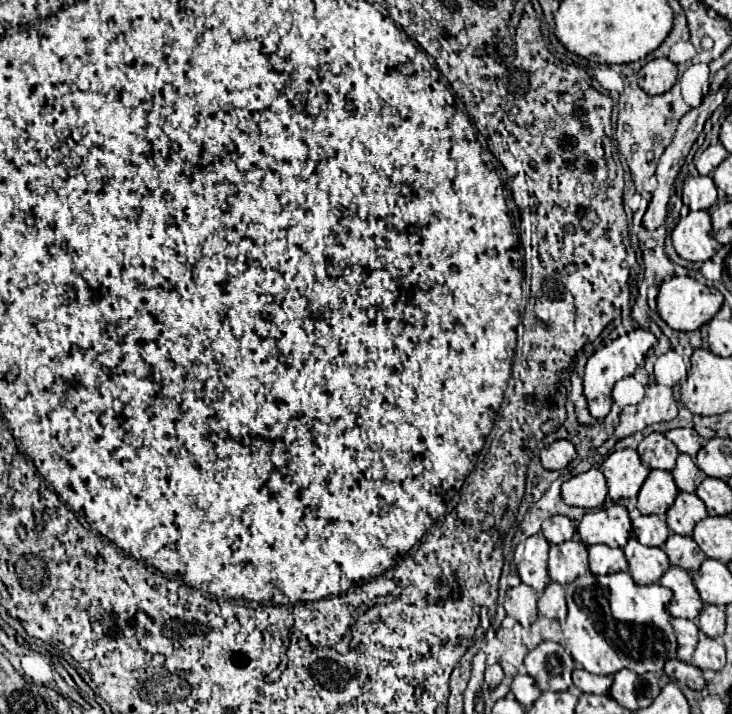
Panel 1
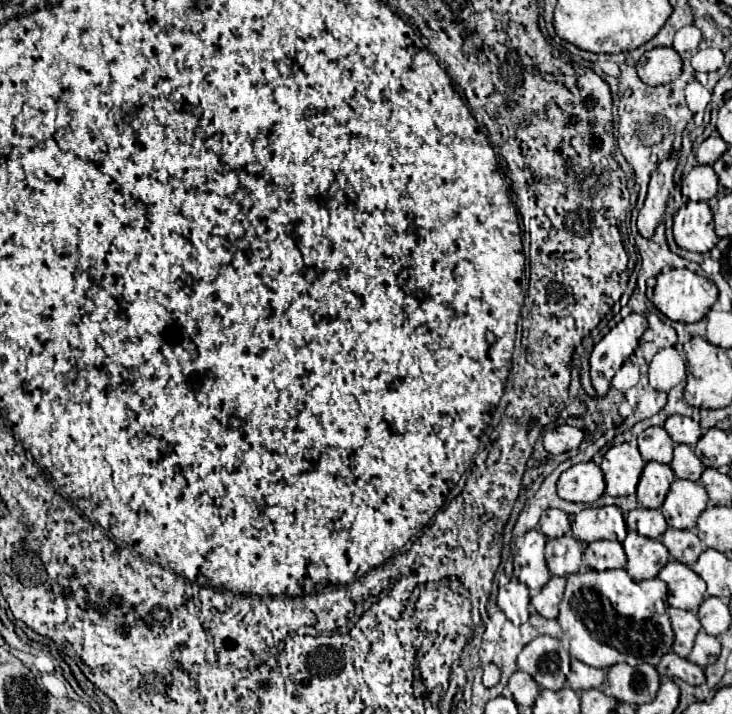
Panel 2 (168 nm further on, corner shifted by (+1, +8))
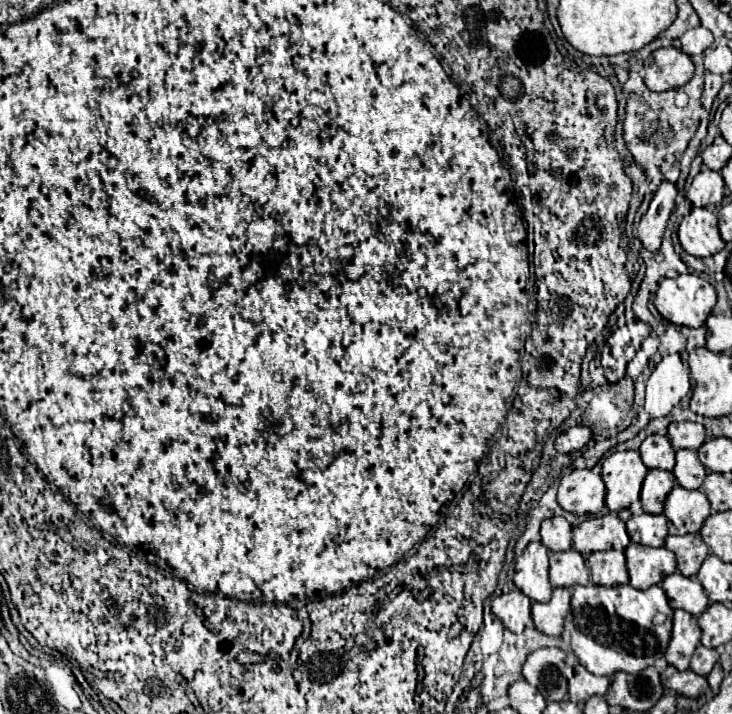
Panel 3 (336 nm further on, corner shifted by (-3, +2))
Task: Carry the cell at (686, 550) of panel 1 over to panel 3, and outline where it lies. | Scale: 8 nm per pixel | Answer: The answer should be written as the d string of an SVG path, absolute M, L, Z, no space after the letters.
M684 534L684 536L668 536L666 548L676 554L678 572L684 576L694 576L700 570L700 564L708 556L708 546L700 538L700 534Z

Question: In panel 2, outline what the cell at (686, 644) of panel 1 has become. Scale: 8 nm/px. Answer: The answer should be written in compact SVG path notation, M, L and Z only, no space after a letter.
M668 608L670 620L672 620L672 628L674 628L674 652L682 658L686 658L694 646L694 638L700 630L700 620L694 612L688 610L678 610L678 608Z

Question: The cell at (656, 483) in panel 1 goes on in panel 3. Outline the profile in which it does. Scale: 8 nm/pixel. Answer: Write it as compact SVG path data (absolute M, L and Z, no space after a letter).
M648 470L640 492L644 512L662 514L668 492L676 486L676 476L666 470Z

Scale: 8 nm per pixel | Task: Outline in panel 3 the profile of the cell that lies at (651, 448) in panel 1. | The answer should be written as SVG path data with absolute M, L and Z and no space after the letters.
M652 434L640 446L640 456L646 468L672 470L674 468L674 448L666 436Z

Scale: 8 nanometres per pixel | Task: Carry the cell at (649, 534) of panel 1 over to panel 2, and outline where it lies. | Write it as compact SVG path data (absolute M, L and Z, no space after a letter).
M648 508L630 510L626 514L626 526L628 530L634 530L646 538L660 538L668 528L660 510L648 510Z

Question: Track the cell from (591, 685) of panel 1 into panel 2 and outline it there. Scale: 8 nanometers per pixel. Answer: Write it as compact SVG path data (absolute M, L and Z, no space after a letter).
M572 658L572 670L568 674L568 684L572 690L588 690L588 688L602 688L606 680L606 670L592 668L576 658Z

